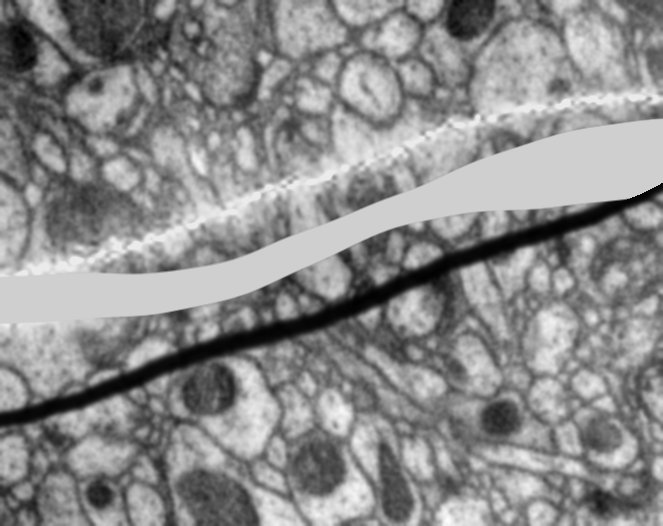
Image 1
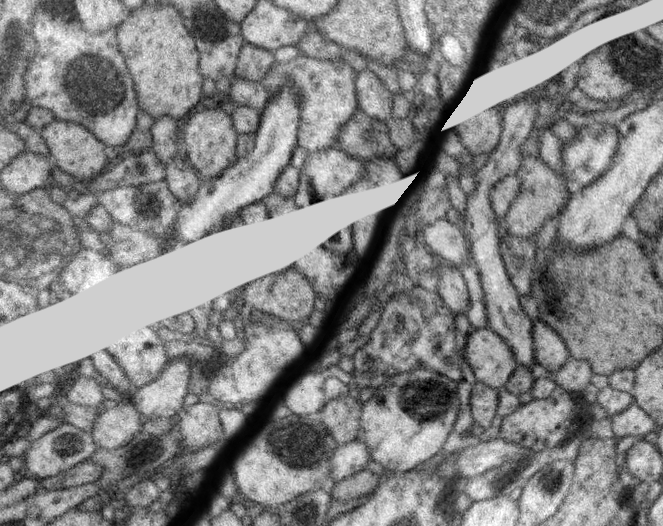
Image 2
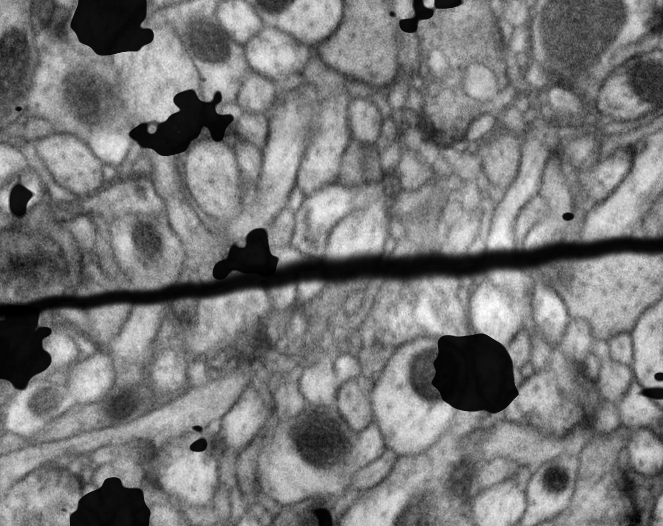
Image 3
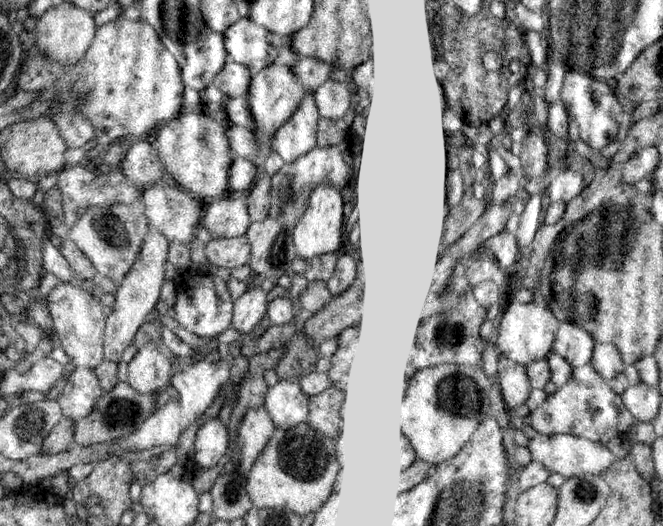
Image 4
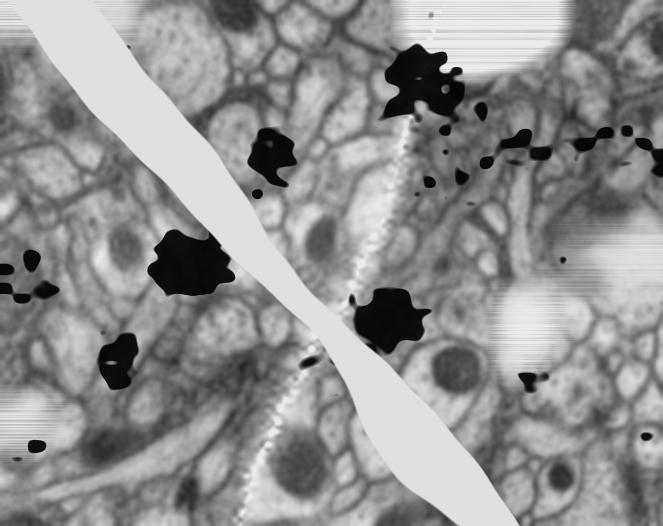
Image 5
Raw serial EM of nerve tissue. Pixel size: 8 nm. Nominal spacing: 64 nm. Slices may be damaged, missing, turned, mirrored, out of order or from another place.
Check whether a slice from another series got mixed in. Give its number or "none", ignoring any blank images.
none

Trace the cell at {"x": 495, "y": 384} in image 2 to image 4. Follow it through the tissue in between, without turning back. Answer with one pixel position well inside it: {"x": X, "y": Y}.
{"x": 523, "y": 332}

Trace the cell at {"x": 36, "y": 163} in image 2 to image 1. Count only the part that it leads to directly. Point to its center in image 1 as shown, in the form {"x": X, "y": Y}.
{"x": 642, "y": 215}

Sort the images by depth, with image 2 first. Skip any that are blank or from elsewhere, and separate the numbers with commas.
2, 3, 5, 4, 1

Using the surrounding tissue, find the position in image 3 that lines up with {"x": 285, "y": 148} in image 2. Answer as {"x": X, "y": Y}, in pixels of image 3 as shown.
{"x": 285, "y": 189}

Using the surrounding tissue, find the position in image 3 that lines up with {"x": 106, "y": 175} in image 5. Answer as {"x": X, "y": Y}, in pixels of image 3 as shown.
{"x": 129, "y": 170}

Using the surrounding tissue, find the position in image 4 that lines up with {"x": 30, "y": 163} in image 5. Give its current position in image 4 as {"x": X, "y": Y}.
{"x": 14, "y": 138}

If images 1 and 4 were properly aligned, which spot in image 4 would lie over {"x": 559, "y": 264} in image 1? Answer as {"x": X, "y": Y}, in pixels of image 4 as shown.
{"x": 55, "y": 248}

